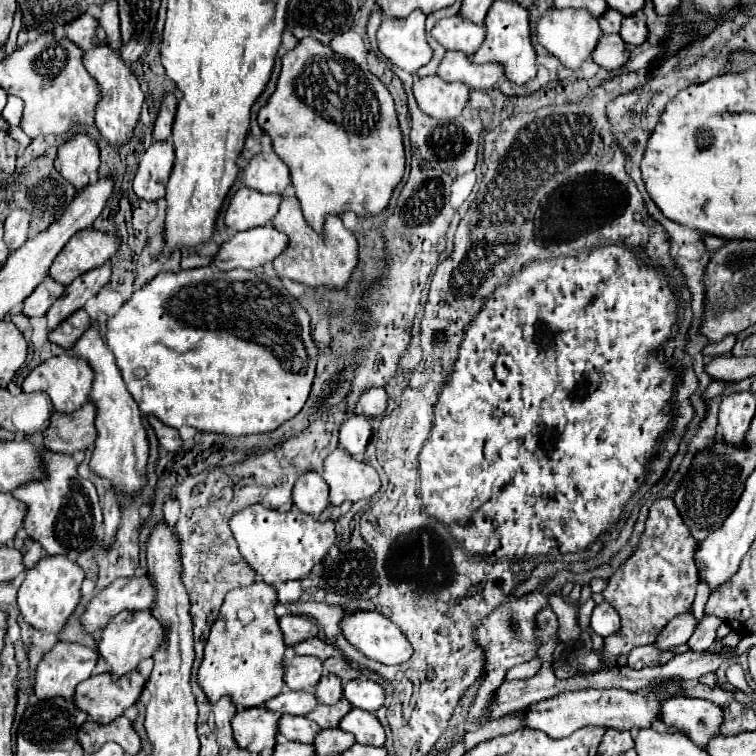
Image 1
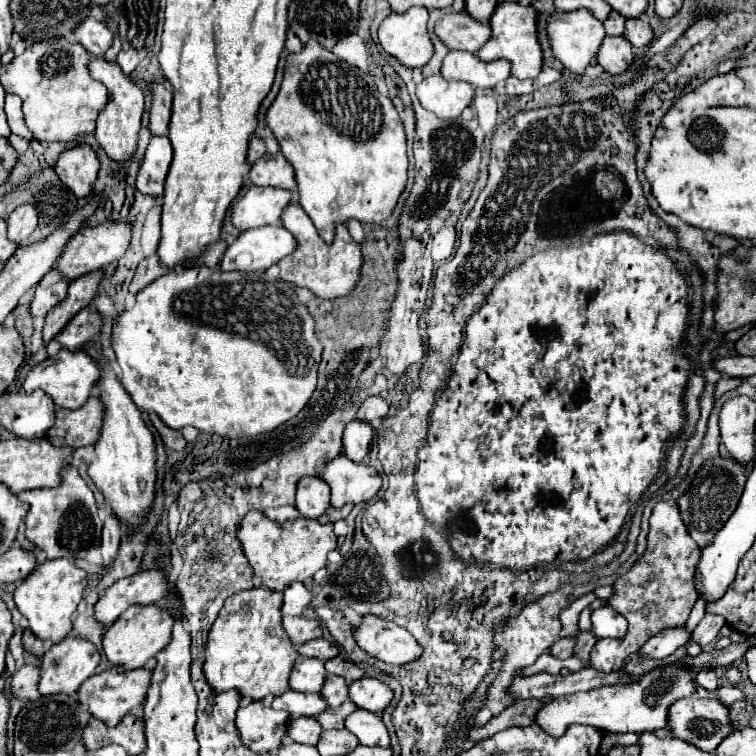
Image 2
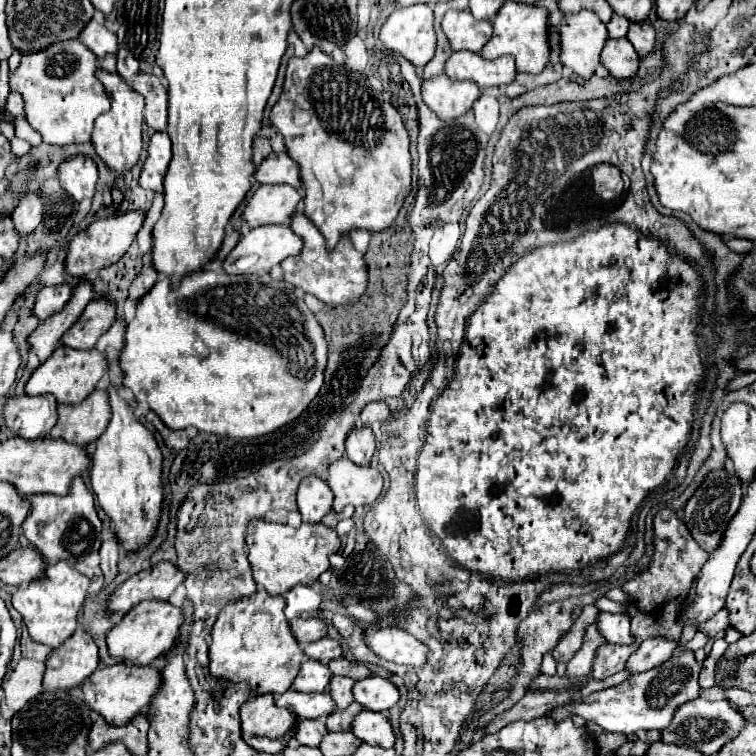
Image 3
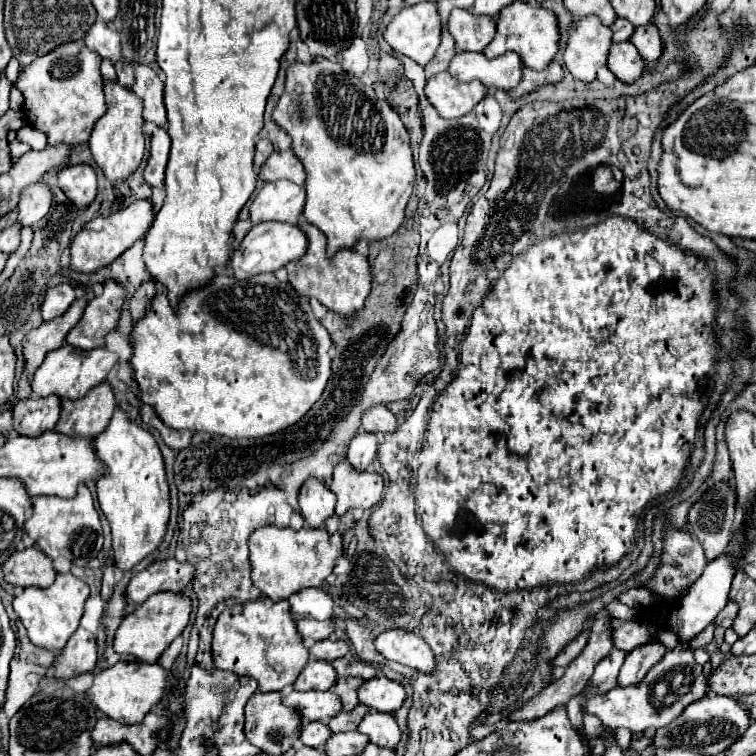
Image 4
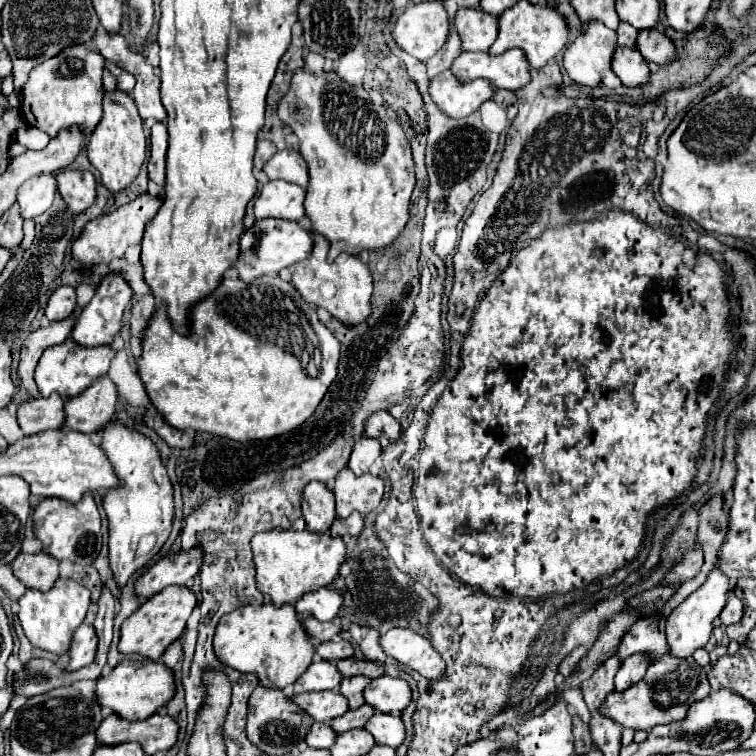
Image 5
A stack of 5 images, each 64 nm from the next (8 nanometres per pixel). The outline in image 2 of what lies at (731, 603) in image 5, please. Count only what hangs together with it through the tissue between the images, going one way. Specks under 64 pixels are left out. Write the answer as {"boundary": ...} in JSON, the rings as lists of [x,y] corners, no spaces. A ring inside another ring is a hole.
{"boundary":[[[706,614],[706,616],[702,618],[702,622],[694,628],[690,640],[692,640],[694,644],[698,644],[698,646],[708,646],[710,642],[714,642],[714,640],[718,638],[718,632],[720,632],[720,628],[722,628],[724,624],[726,624],[724,618],[720,618],[718,614]]]}

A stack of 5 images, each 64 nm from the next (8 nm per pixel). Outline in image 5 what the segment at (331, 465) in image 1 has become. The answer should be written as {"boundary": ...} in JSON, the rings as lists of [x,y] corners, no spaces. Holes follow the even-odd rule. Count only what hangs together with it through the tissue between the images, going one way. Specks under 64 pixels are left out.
{"boundary":[[[344,468],[336,476],[332,492],[336,494],[338,518],[346,518],[354,510],[366,516],[378,508],[384,494],[384,482],[378,476],[372,474],[356,476],[352,474],[350,468]]]}

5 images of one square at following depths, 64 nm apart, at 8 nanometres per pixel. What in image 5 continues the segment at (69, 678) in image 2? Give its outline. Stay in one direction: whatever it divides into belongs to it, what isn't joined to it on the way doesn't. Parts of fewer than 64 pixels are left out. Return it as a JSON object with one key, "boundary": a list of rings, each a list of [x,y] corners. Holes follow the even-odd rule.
{"boundary":[[[78,626],[78,630],[74,632],[72,636],[72,642],[70,642],[70,648],[68,648],[68,656],[70,656],[70,662],[64,670],[72,672],[72,670],[80,670],[88,664],[94,662],[94,656],[96,656],[96,632],[92,626]]]}

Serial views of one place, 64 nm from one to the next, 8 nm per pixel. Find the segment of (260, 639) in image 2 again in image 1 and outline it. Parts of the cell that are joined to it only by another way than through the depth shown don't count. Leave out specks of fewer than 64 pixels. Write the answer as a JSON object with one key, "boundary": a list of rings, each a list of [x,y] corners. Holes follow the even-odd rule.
{"boundary":[[[254,582],[226,594],[220,618],[210,630],[204,660],[198,668],[198,686],[212,704],[222,696],[230,696],[238,708],[254,708],[284,690],[280,662],[284,660],[286,646],[274,614],[276,604],[276,592],[266,582]]]}

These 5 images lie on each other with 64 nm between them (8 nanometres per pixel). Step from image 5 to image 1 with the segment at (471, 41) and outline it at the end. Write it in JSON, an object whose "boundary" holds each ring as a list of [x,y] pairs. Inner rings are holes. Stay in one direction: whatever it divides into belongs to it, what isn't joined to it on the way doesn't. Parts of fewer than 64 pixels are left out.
{"boundary":[[[460,16],[442,18],[430,32],[436,42],[440,42],[446,50],[460,50],[466,56],[476,52],[484,42],[484,26],[472,24]]]}

